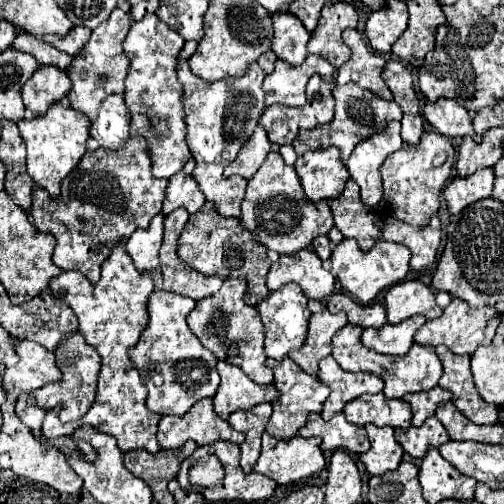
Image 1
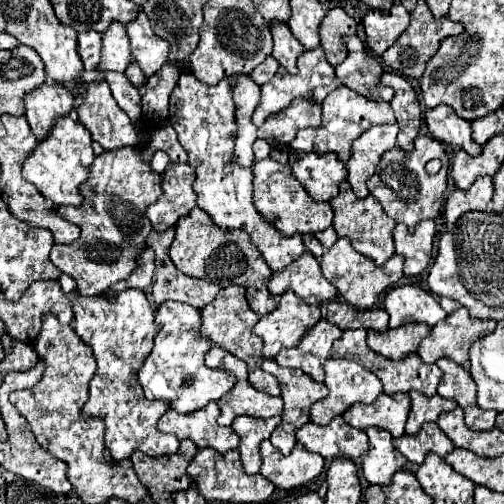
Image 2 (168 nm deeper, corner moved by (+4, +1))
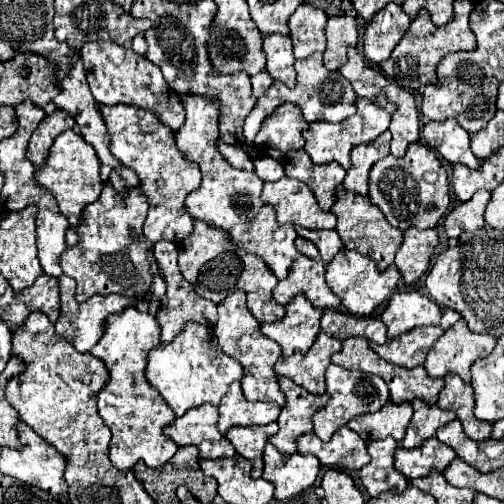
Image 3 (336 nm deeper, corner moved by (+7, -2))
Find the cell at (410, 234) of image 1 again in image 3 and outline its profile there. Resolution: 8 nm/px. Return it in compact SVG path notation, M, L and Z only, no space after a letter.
M409 228L405 232L405 240L395 256L395 266L399 268L405 284L413 284L431 268L431 258L437 244L439 236L435 230Z

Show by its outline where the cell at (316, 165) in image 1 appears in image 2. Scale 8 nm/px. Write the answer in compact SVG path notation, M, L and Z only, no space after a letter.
M290 151L290 167L292 167L294 177L302 183L302 187L314 201L328 201L328 199L336 197L340 183L346 179L346 167L344 167L344 163L340 163L336 153L316 155L316 153L308 153L308 151Z

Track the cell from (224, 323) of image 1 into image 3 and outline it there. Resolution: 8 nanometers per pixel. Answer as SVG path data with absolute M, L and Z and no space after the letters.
M237 290L231 296L227 296L225 302L221 302L219 320L213 326L213 332L215 332L217 340L219 340L221 350L243 366L241 388L243 388L245 398L251 400L251 402L275 402L277 406L285 406L285 396L283 396L283 392L279 388L277 372L273 368L277 364L279 356L281 356L281 348L275 348L277 344L261 334L259 322L247 310L245 292Z

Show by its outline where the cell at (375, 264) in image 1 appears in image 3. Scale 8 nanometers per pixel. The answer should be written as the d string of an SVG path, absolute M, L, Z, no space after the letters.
M341 250L331 264L327 264L327 286L335 292L343 306L355 316L369 316L377 306L381 306L395 290L401 274L397 266L389 266L387 270L379 270L371 258L357 254L355 250Z

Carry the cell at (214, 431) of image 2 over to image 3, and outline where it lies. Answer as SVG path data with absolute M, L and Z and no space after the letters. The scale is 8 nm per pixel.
M205 404L189 410L185 416L177 418L171 426L165 428L165 434L177 442L177 446L197 446L199 458L221 458L221 456L235 456L233 444L219 434L215 428L217 424L217 406Z

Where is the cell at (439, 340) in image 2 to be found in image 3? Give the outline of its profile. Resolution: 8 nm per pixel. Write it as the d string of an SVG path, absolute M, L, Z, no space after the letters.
M461 318L435 342L423 366L431 378L445 378L447 374L457 374L469 384L471 364L479 358L489 356L495 348L495 342L497 340L489 334L473 334Z

